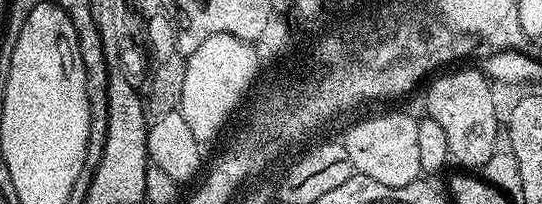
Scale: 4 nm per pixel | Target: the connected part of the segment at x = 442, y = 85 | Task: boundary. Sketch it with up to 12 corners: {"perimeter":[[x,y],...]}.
{"perimeter":[[480,68],[428,86],[427,117],[451,161],[482,168],[494,152],[493,83]]}

